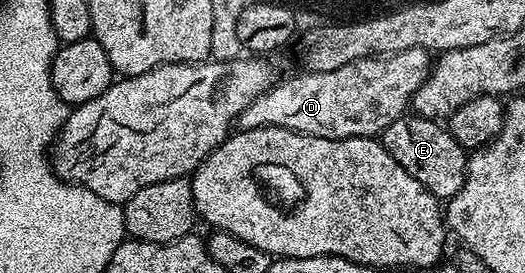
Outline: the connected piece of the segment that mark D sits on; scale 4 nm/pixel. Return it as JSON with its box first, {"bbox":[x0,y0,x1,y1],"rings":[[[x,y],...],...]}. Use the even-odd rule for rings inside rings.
{"bbox":[237,47,431,139],"rings":[[[423,47],[403,49],[390,55],[370,55],[367,59],[356,59],[343,69],[330,71],[309,71],[305,75],[297,75],[294,79],[274,82],[268,91],[264,91],[237,118],[238,128],[250,131],[260,127],[282,127],[298,131],[311,137],[327,137],[328,139],[350,139],[351,137],[377,137],[391,125],[391,121],[406,114],[412,104],[413,95],[423,85],[431,70],[431,55]]]}

